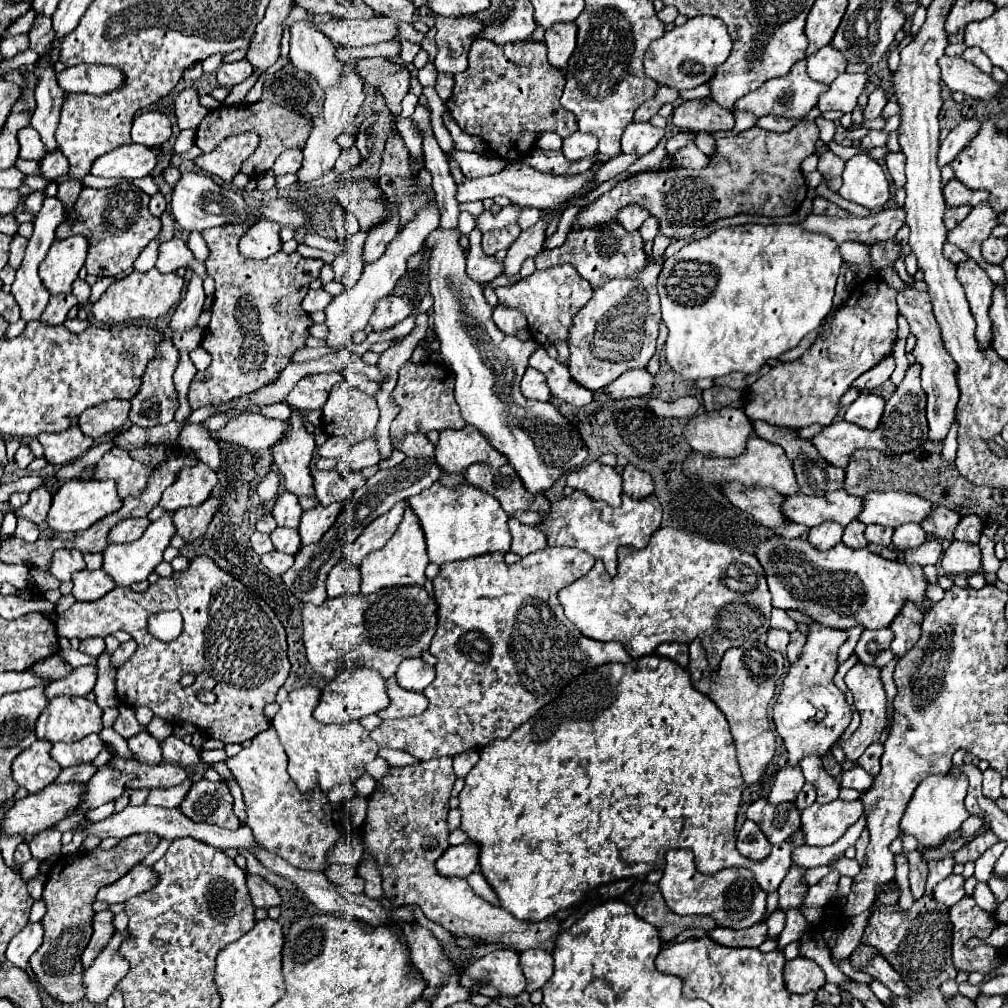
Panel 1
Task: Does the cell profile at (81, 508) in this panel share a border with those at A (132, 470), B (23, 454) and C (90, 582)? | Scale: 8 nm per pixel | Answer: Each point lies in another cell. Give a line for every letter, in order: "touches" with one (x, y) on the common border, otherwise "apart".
A: touches (115, 484)
B: apart
C: apart

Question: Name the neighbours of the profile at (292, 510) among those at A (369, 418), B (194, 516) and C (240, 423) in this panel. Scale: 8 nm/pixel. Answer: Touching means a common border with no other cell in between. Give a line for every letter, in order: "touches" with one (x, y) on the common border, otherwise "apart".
A: apart
B: apart
C: apart

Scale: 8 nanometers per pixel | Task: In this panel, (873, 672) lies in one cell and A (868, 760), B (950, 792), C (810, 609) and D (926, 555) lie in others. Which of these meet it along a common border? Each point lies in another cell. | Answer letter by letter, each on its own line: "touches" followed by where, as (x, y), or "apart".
A: touches (865, 749)
B: apart
C: apart
D: apart

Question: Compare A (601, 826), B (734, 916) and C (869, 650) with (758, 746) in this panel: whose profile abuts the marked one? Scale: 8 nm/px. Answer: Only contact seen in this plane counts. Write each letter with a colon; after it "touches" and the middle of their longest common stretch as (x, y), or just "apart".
A: touches (725, 718)
B: apart
C: apart

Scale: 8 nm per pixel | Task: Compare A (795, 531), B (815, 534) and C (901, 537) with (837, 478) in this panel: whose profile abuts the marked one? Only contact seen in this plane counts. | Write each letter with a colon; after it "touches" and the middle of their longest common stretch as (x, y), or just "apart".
A: apart
B: apart
C: apart

